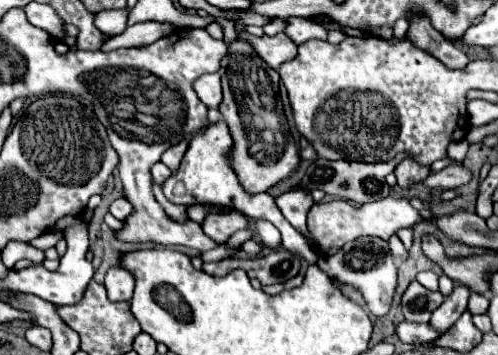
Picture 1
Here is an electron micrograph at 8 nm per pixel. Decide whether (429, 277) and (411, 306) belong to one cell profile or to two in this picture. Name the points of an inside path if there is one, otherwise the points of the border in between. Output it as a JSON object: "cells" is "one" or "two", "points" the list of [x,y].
{"cells":"two","points":[[415,279],[418,282],[420,282],[422,286],[428,288],[428,290],[439,291]]}

